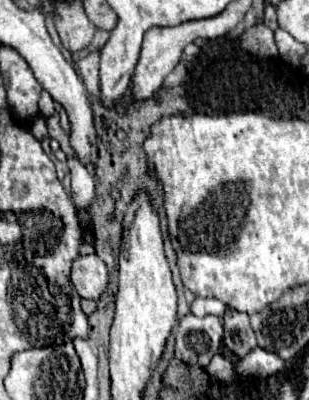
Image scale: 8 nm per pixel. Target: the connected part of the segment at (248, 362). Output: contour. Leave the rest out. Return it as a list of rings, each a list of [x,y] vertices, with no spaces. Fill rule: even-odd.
[[[254,348],[248,356],[244,356],[240,362],[238,362],[238,374],[244,376],[244,378],[270,378],[270,376],[276,376],[284,370],[286,362],[276,356],[274,352],[266,352],[264,348]]]

